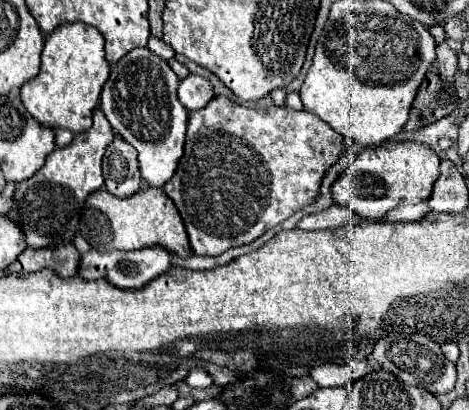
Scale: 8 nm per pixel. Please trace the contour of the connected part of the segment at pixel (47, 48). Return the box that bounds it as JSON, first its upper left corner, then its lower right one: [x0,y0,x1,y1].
[20,21,110,133]

